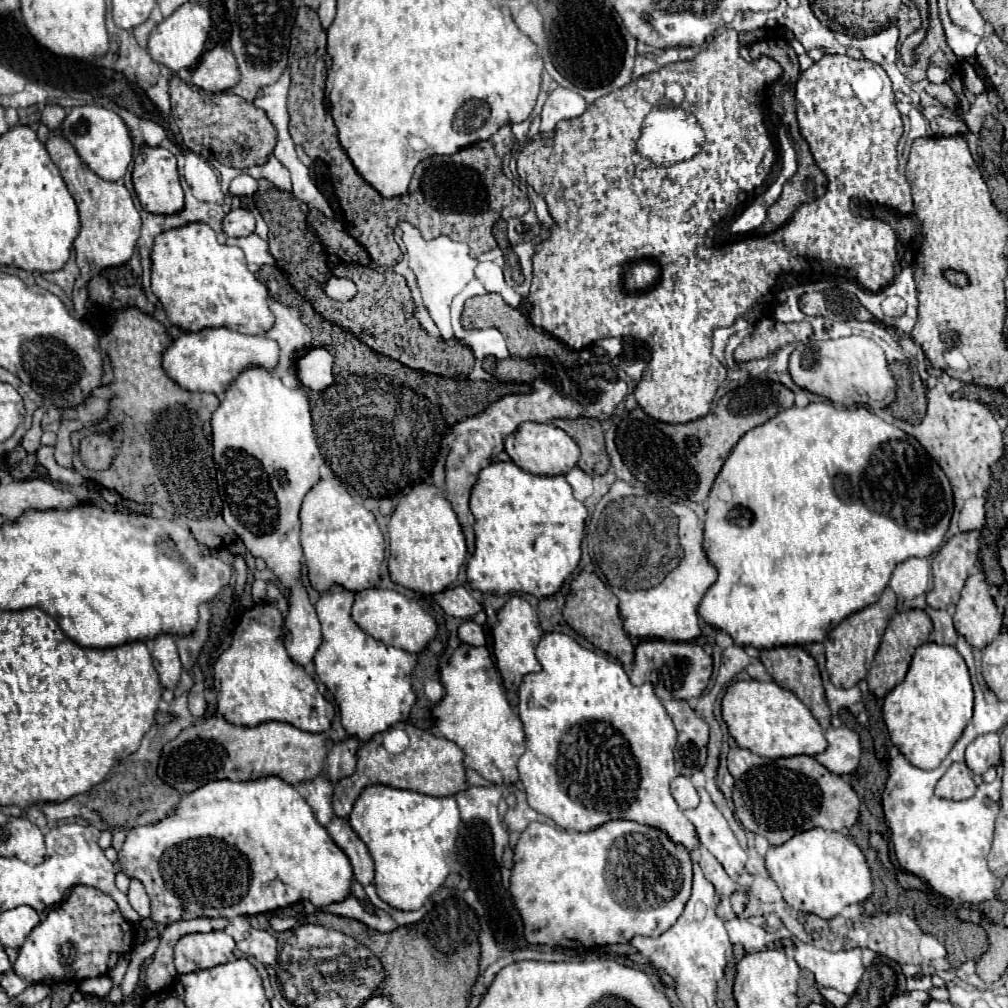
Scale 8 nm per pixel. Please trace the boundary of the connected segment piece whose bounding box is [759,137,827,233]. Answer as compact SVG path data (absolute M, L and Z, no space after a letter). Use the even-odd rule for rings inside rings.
M795 137L793 147L797 151L799 169L797 169L795 177L791 177L791 181L787 181L787 185L783 185L783 193L781 193L779 201L775 201L775 205L771 205L771 209L767 211L767 217L771 223L765 223L759 229L763 233L773 233L773 231L781 229L801 205L815 201L827 189L827 179L821 173L821 169L815 165L813 155L807 147L807 141L803 137Z

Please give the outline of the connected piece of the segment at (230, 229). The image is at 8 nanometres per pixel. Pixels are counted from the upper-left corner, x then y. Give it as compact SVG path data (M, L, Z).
M231 209L223 219L223 231L229 237L245 237L255 229L255 217L247 209Z

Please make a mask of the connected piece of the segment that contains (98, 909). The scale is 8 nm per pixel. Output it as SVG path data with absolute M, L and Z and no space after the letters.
M77 885L69 897L27 935L19 949L13 971L27 983L59 983L101 977L107 973L109 953L127 953L133 949L133 925L127 923L117 903L95 887Z

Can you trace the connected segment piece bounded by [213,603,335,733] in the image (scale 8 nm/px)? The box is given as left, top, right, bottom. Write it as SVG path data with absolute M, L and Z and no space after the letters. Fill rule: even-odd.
M259 603L249 611L245 611L239 627L233 633L231 647L225 649L213 665L215 691L219 699L217 709L233 725L255 727L265 721L283 721L309 733L323 733L331 727L331 721L335 717L335 707L317 691L313 677L307 675L305 669L287 655L285 645L281 641L281 627L283 627L283 615L271 603Z

